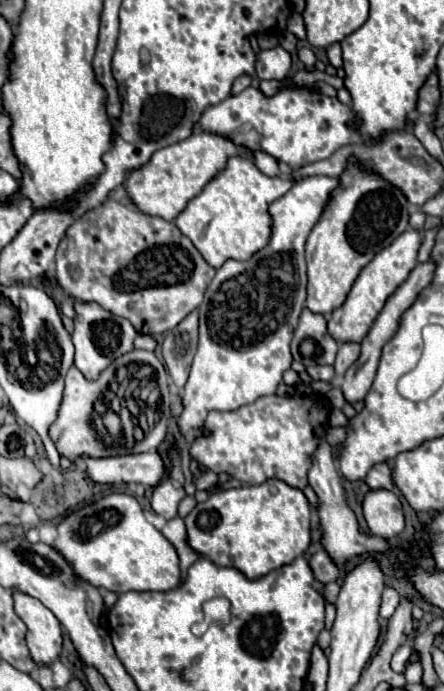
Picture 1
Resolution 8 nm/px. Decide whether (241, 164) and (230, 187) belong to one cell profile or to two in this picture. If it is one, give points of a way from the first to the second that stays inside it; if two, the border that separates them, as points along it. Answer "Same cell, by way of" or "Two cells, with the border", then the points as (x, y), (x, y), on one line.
Same cell, by way of (229, 172)

